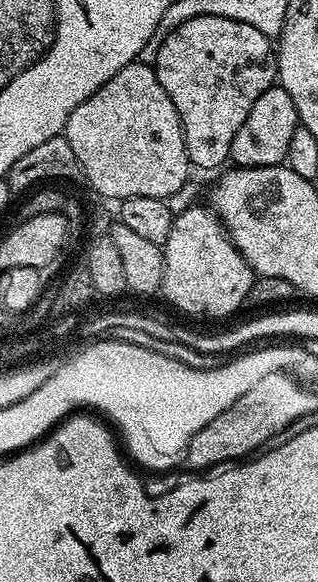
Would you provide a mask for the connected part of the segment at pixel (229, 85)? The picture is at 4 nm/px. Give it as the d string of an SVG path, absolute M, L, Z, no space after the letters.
M194 16L165 34L156 53L154 69L158 84L166 88L166 96L170 96L180 117L188 161L200 170L219 171L225 165L223 162L231 159L234 135L242 128L250 108L254 108L254 100L277 81L276 55L270 39L251 24L242 24L226 16Z

